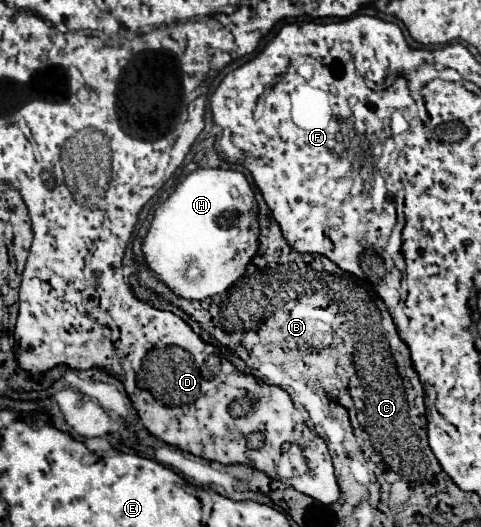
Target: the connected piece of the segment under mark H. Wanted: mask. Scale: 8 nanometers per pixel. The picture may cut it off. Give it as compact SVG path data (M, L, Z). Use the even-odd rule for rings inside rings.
M197 168L159 206L143 242L147 264L187 300L205 300L225 292L247 268L259 248L257 200L239 170Z

